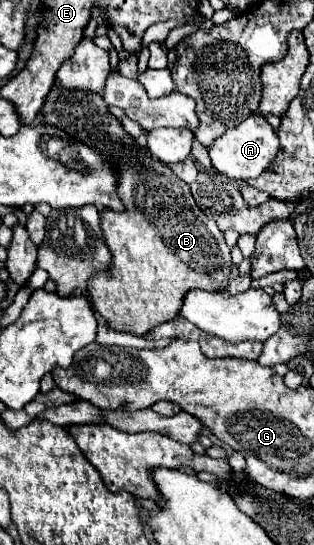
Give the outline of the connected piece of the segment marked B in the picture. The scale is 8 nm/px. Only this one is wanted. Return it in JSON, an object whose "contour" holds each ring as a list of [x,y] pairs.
{"contour":[[[55,80],[41,108],[41,122],[59,130],[63,128],[73,138],[79,138],[79,142],[95,146],[95,150],[105,152],[105,156],[115,162],[115,172],[119,174],[119,198],[123,206],[127,206],[127,210],[119,214],[115,214],[113,210],[103,210],[99,214],[103,240],[111,250],[111,270],[107,270],[107,274],[95,274],[95,278],[91,278],[91,286],[87,286],[97,312],[113,330],[129,330],[135,336],[145,336],[151,328],[179,316],[183,298],[189,290],[221,290],[221,282],[227,280],[231,272],[231,250],[225,244],[223,232],[195,204],[187,182],[183,182],[167,164],[147,154],[145,146],[125,132],[123,124],[109,112],[109,106],[105,104],[101,94],[63,90],[59,86],[59,80]]]}

